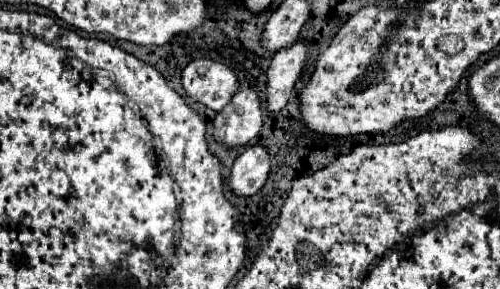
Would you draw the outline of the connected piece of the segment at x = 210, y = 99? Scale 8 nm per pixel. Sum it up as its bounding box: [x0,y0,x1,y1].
[181,58,237,112]

